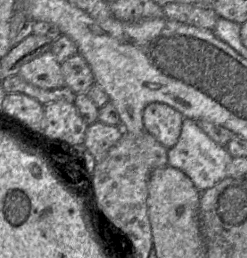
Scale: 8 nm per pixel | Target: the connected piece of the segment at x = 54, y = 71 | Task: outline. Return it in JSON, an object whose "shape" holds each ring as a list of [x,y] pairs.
{"shape":[[[47,51],[23,64],[18,75],[26,82],[43,89],[65,87],[59,63],[51,51]]]}

